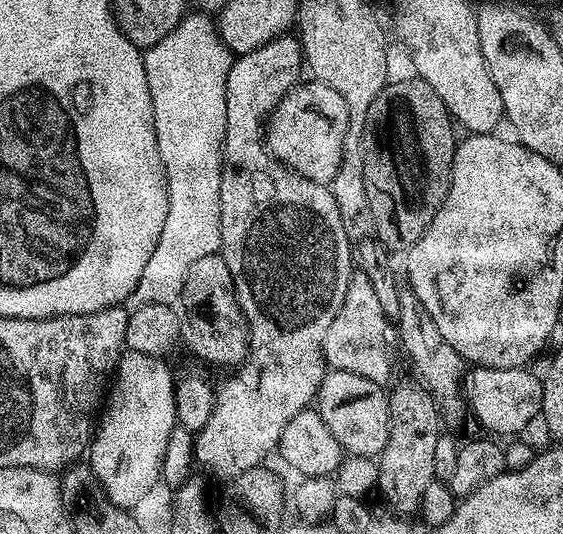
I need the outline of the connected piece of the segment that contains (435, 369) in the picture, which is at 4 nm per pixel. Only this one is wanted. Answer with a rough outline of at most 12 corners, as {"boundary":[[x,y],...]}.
{"boundary":[[411,287],[394,328],[427,391],[459,387],[466,361]]}

